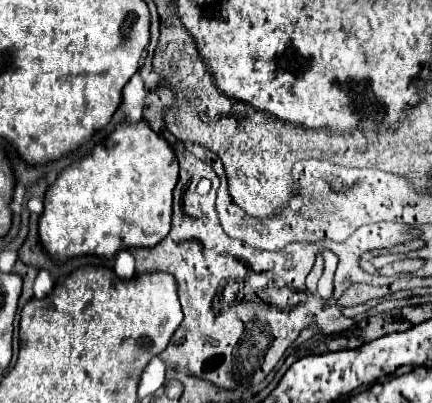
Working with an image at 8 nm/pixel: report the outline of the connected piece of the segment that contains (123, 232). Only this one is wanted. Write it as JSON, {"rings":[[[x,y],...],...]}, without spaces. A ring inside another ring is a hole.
{"rings":[[[141,120],[135,124],[121,122],[115,130],[99,142],[87,156],[65,168],[45,194],[45,210],[39,220],[39,238],[45,252],[53,260],[67,260],[73,256],[95,254],[111,258],[125,248],[151,248],[159,244],[171,226],[173,188],[179,180],[179,162],[165,138],[155,134],[151,126]]]}

